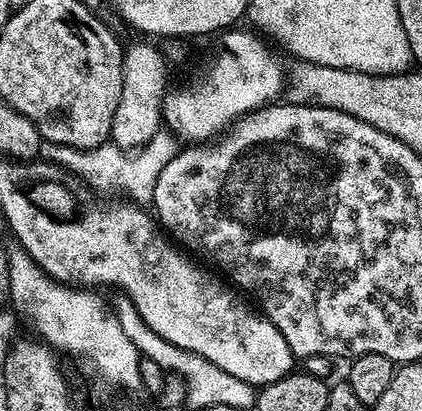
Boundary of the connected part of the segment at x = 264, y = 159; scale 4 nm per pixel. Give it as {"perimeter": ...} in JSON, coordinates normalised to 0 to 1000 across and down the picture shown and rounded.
{"perimeter":[[[611,341],[550,380],[526,428],[512,501],[517,535],[564,545],[597,589],[635,579],[697,579],[754,594],[782,589],[796,555],[796,443],[806,394],[782,375],[730,360],[701,341]]]}

